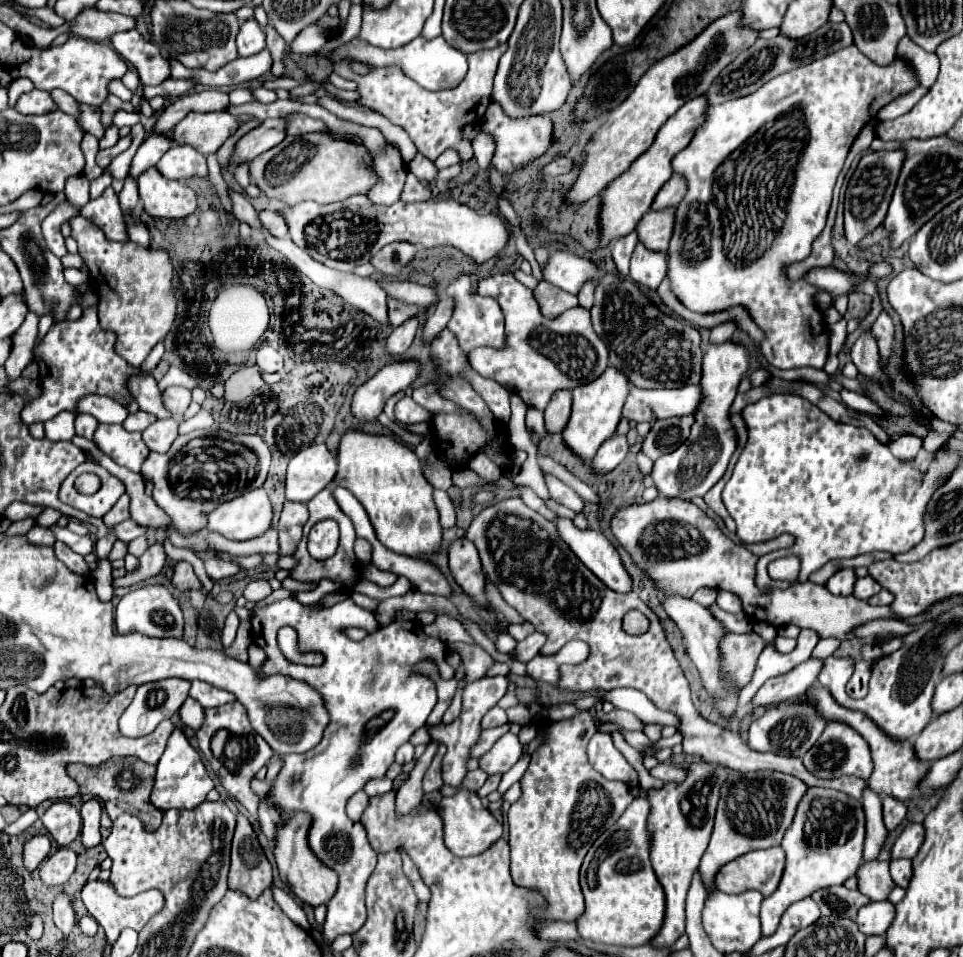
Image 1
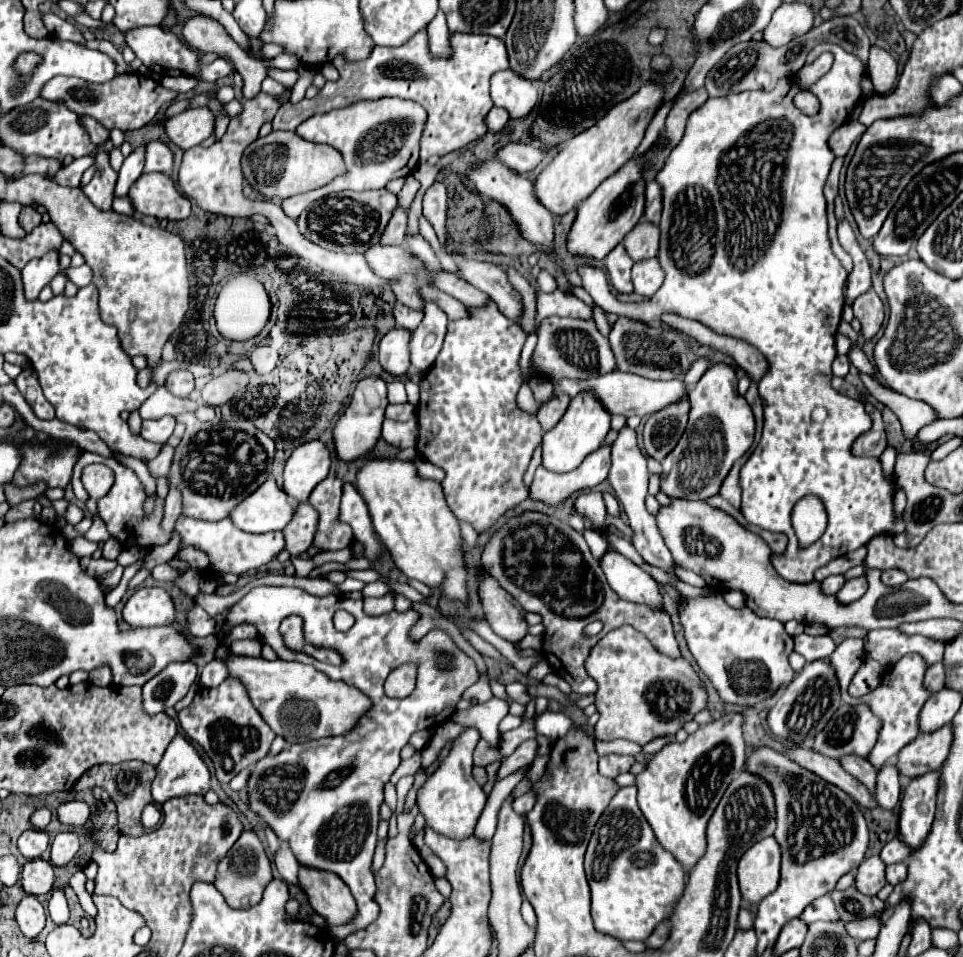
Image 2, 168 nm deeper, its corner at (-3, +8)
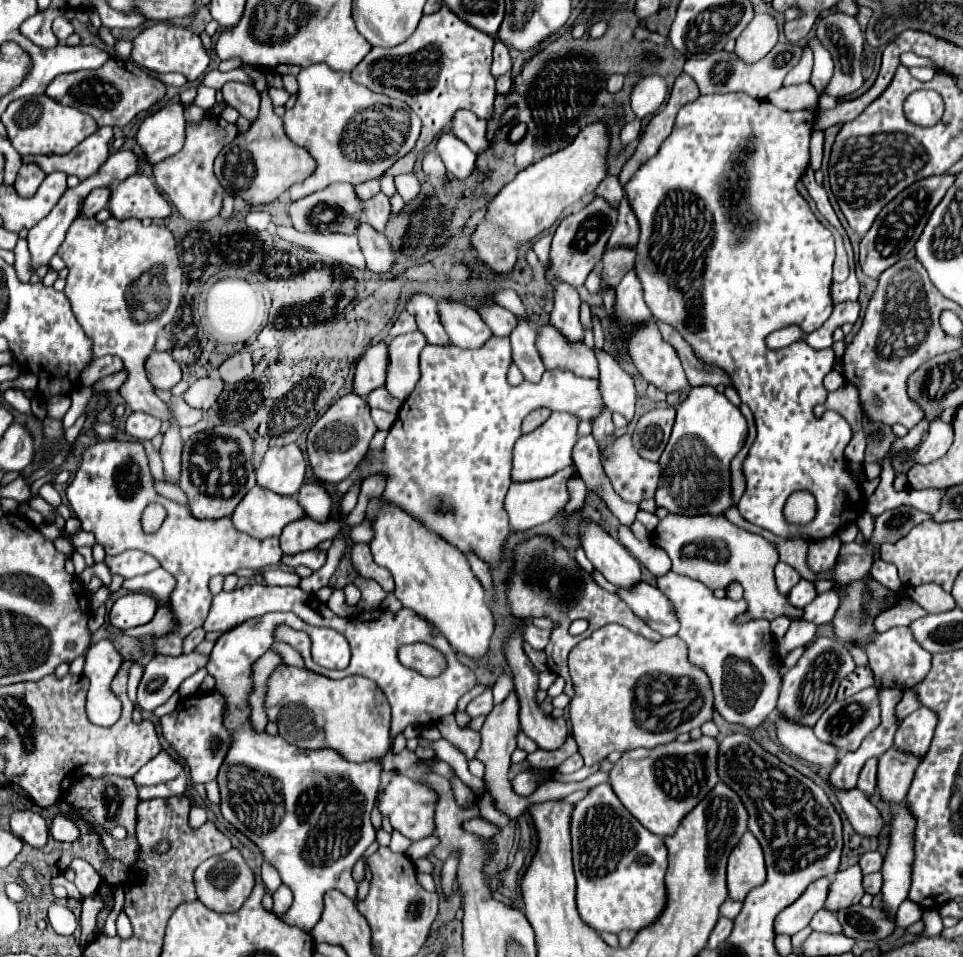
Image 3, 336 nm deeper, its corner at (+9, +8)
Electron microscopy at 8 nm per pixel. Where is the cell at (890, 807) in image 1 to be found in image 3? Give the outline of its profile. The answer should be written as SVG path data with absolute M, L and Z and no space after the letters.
M868 759L864 769L860 771L858 789L862 789L866 795L876 793L876 765L878 765L878 759Z

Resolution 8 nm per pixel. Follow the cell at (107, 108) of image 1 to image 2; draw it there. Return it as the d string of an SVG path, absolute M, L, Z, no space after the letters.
M126 73L118 75L108 83L88 83L78 77L54 77L50 79L44 89L42 97L58 103L66 103L70 111L76 115L88 115L94 117L102 127L106 129L120 129L120 131L130 131L130 129L140 129L148 125L158 109L166 103L172 103L176 99L176 91L164 89L160 83L156 83L152 77L140 75L140 73Z

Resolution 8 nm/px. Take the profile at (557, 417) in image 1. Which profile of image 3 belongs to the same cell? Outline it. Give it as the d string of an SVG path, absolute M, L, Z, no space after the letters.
M542 407L542 409L536 409L536 411L532 411L526 419L524 419L524 423L522 423L522 431L524 433L530 433L530 431L534 431L536 427L540 427L548 417L550 417L550 413L552 411L548 411L546 407Z

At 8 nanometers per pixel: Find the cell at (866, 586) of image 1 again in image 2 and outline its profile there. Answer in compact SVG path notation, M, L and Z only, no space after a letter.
M866 577L850 579L850 581L846 581L846 583L844 583L844 587L836 593L836 599L838 599L842 605L854 603L854 601L858 601L858 599L866 593L866 587L868 587Z

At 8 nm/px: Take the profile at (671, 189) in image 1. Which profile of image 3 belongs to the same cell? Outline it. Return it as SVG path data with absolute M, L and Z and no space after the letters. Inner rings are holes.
M624 195L620 205L618 205L618 223L612 231L612 237L608 241L608 247L614 245L624 245L624 247L634 247L638 243L638 235L640 235L640 225L636 215L632 215L632 207L628 203L628 197ZM618 225L622 231L618 231Z

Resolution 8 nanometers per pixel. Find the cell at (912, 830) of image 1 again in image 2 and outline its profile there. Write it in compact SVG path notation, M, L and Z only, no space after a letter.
M892 839L892 841L886 843L884 849L880 851L880 859L882 859L886 865L902 863L908 855L910 855L910 849L908 849L904 843L900 843L900 839Z

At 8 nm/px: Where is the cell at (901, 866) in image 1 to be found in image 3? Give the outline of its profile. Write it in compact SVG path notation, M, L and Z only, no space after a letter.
M870 873L864 877L864 889L866 893L872 893L872 895L878 895L880 889L882 889L882 873Z

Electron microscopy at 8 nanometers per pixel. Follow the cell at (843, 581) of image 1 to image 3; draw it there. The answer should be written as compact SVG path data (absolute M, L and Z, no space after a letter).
M800 579L798 585L792 587L792 591L788 593L788 601L794 605L794 607L800 607L804 609L808 603L814 601L816 597L816 585L812 581L806 581L806 579Z

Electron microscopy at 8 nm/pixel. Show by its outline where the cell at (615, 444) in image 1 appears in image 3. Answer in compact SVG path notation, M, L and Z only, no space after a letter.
M574 463L570 467L558 471L552 477L544 477L544 479L536 479L536 481L524 481L524 483L512 483L510 491L506 495L506 511L508 511L508 517L510 517L510 529L512 531L532 529L540 523L554 519L558 513L562 513L566 503L570 501L568 481L572 477L578 477L578 469L576 469Z

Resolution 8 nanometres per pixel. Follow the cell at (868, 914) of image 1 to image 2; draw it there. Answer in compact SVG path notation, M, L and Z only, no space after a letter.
M872 917L872 919L862 919L856 923L846 923L844 925L846 933L856 939L856 941L866 941L866 939L876 939L878 931L880 931L880 919Z

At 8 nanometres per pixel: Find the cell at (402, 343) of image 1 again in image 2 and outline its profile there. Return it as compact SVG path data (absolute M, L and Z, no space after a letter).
M392 329L382 337L378 361L386 373L394 377L402 377L410 373L408 339L410 339L410 333L404 329Z

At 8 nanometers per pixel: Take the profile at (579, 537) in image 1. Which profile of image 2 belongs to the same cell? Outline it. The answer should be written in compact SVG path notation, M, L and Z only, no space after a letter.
M606 551L600 559L600 567L608 579L608 585L622 599L644 603L650 609L662 609L662 593L658 583L628 557L616 551Z

